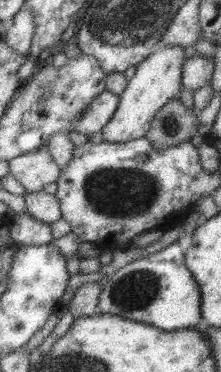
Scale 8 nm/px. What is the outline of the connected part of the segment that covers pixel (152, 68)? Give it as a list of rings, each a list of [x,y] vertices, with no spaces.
[[[160,45],[155,52],[152,52],[143,62],[136,66],[133,78],[129,80],[123,94],[121,94],[118,107],[113,118],[102,128],[101,136],[110,143],[129,142],[146,136],[146,132],[151,128],[151,121],[157,111],[170,100],[178,99],[182,88],[183,67],[186,63],[185,49],[177,45]]]

